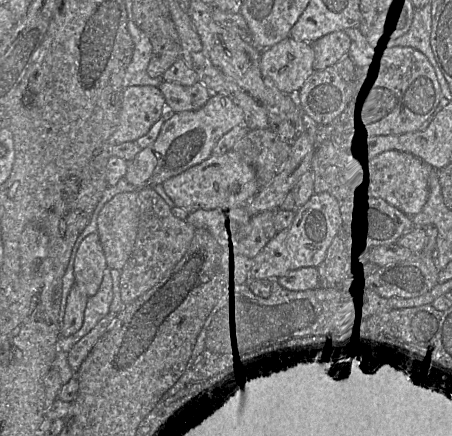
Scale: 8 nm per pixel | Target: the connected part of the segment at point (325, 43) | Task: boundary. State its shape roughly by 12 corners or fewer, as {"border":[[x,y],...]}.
{"border":[[335,31],[316,40],[314,68],[324,70],[349,55],[351,39]]}

